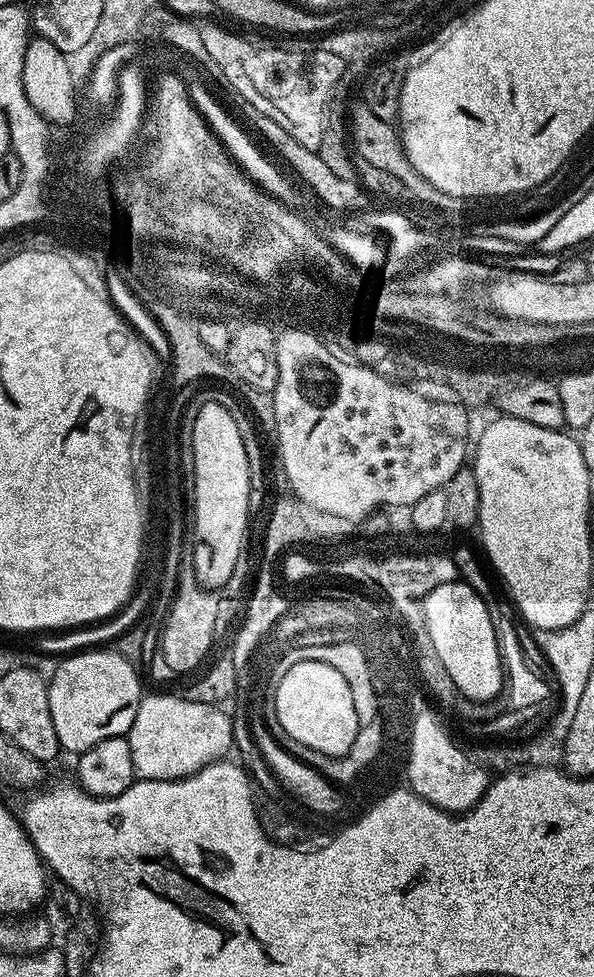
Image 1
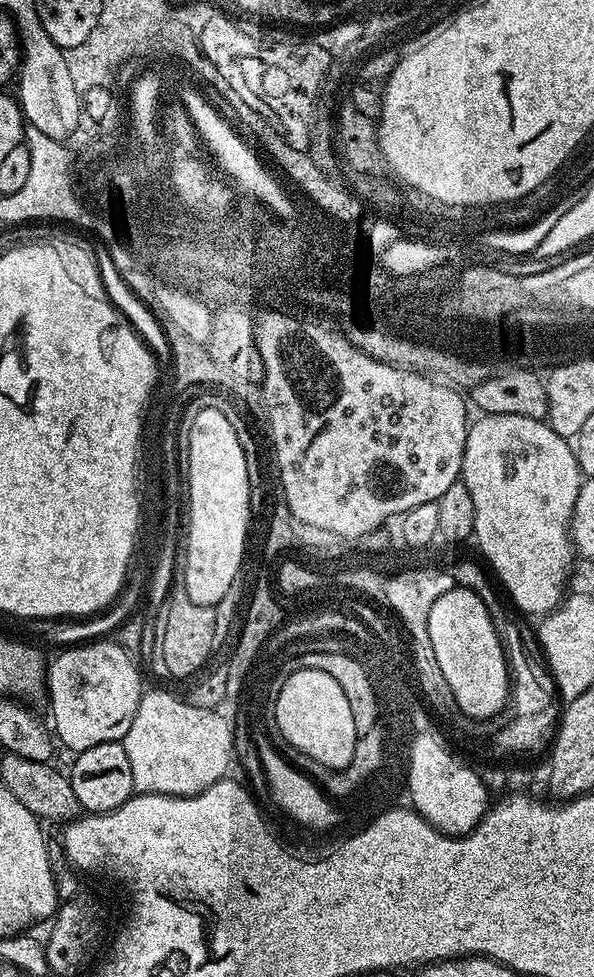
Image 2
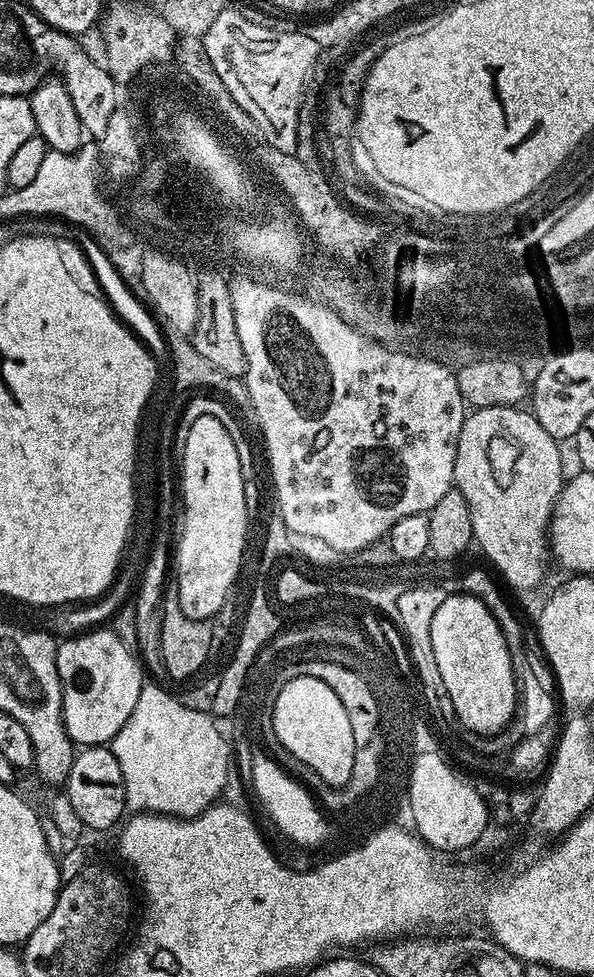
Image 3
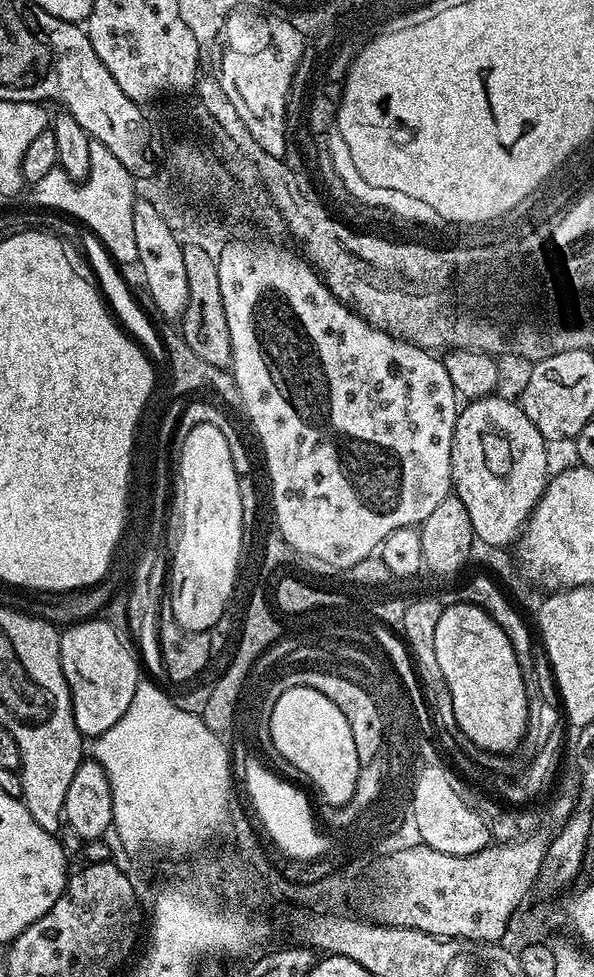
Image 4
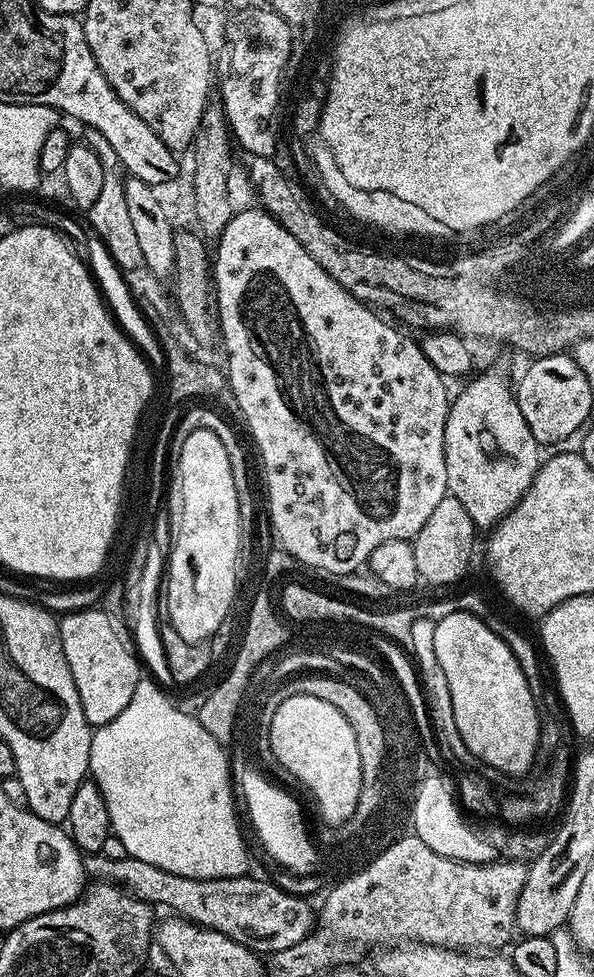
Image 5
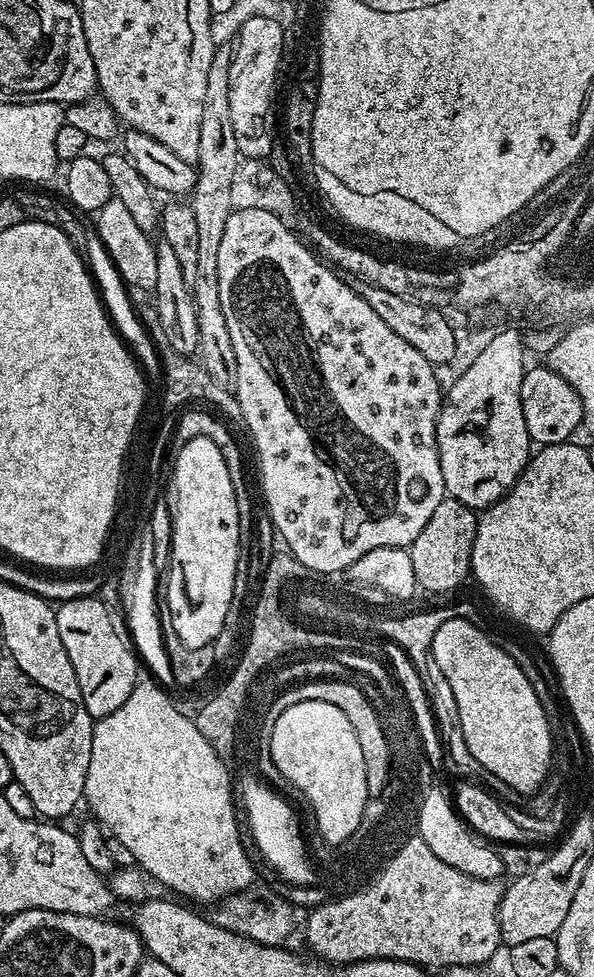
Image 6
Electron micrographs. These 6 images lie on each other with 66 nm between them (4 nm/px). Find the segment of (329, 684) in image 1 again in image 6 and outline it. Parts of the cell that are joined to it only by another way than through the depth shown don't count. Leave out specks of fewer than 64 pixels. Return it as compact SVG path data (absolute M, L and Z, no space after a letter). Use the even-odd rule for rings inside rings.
M298 702L282 714L278 714L274 722L273 733L270 734L269 756L278 766L278 770L288 779L289 785L297 788L308 799L312 807L312 816L316 819L315 831L323 838L325 845L344 844L358 829L362 821L363 810L367 804L368 787L366 786L366 766L362 766L362 749L358 746L358 737L350 727L346 714L338 710L338 706L330 706L330 702Z

